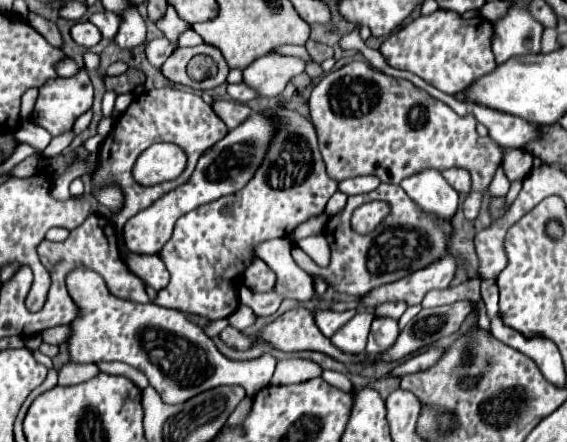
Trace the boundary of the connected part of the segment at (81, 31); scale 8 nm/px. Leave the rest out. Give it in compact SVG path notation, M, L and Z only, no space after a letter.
M78 21L78 23L72 27L70 33L72 33L72 39L74 39L80 47L86 47L86 49L98 45L100 39L102 39L98 27L94 27L90 21Z

